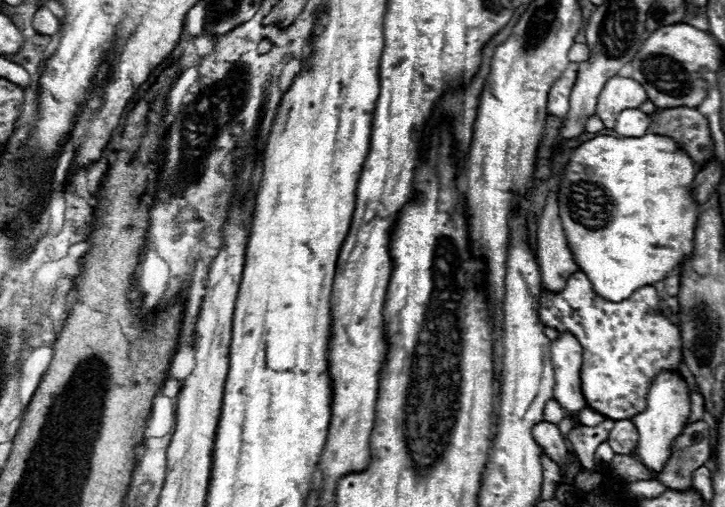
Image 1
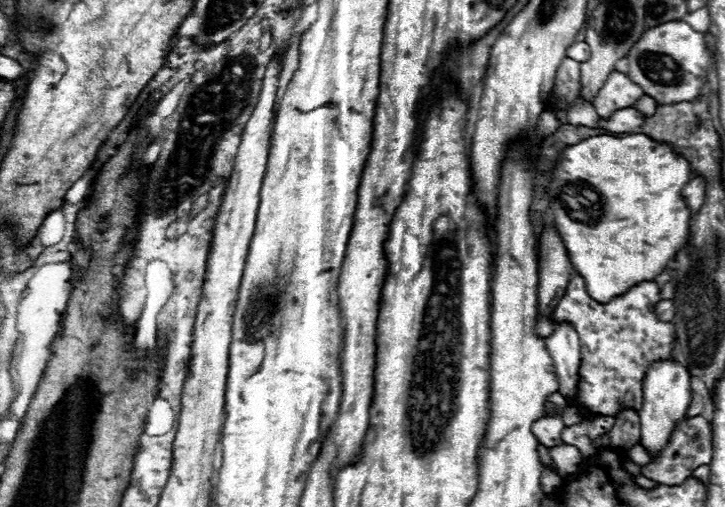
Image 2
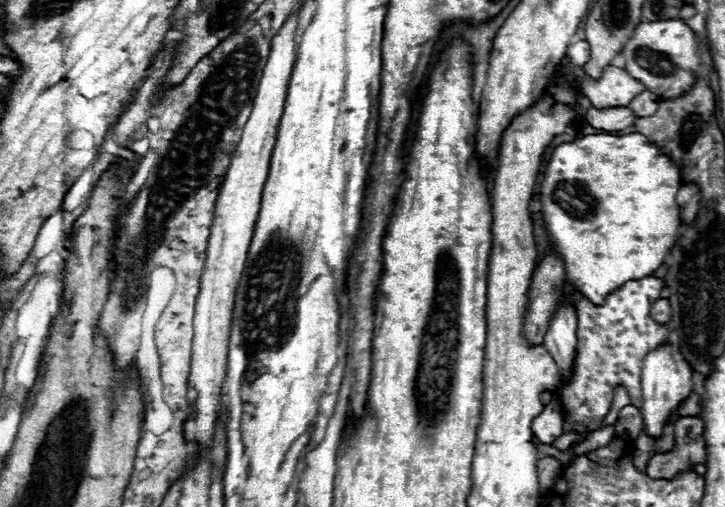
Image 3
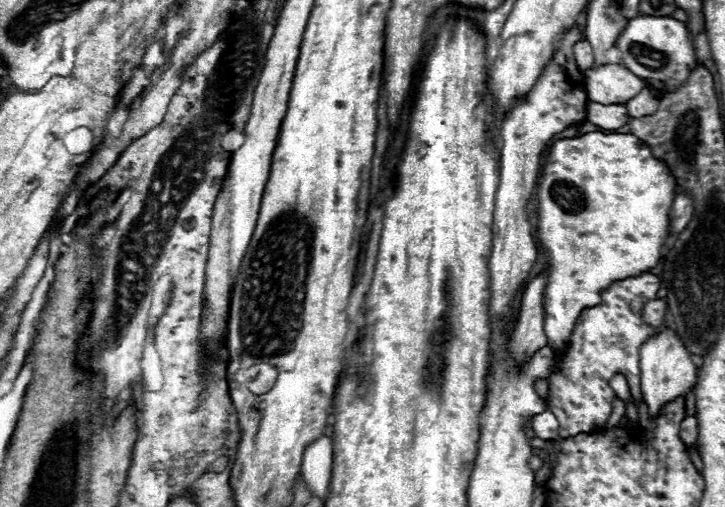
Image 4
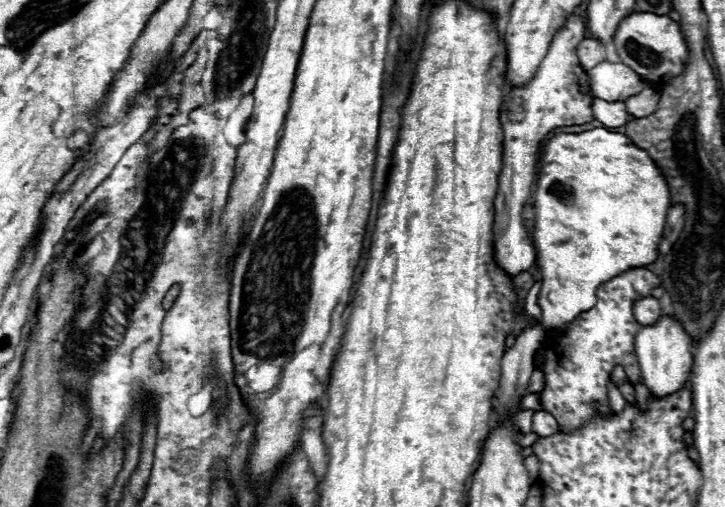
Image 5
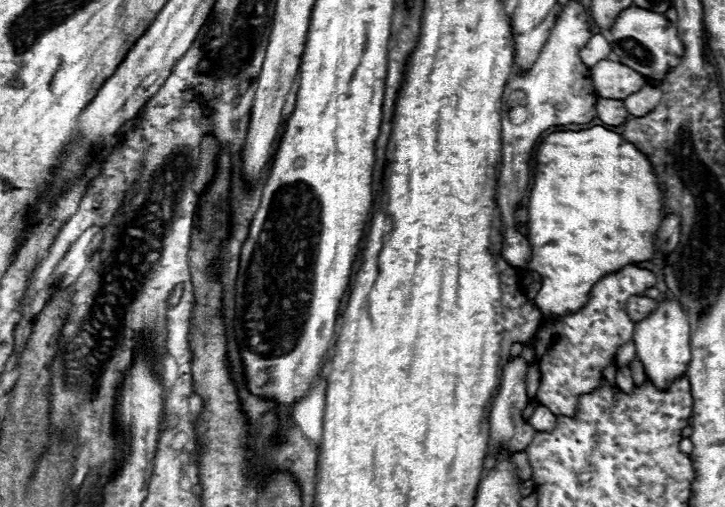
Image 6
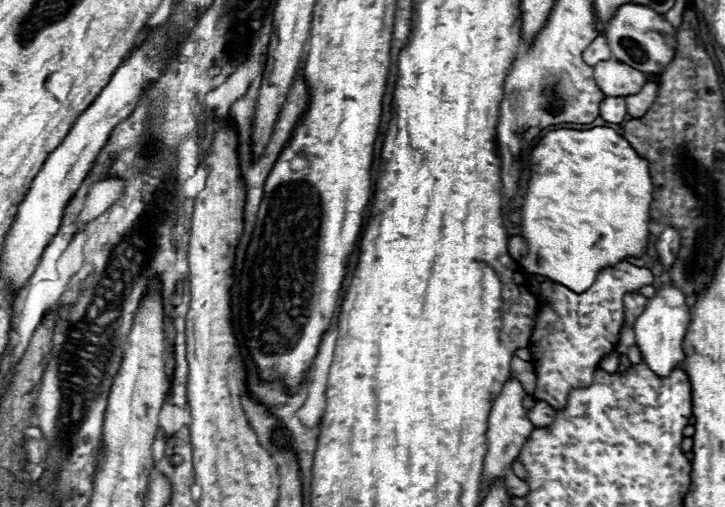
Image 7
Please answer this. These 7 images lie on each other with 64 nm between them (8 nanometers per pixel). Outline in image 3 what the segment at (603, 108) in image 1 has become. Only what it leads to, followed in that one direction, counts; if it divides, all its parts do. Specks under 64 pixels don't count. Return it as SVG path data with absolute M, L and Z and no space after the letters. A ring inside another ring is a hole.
M608 66L598 82L584 78L582 94L596 108L620 108L628 106L638 94L644 92L644 86L634 80L626 70Z

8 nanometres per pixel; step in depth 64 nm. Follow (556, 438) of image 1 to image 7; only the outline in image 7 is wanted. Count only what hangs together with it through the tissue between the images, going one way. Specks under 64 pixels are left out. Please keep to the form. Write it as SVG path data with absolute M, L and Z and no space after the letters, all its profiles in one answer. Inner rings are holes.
M538 400L536 406L532 410L528 410L528 418L530 422L536 426L536 428L546 428L554 422L554 416L556 416L556 410L550 408L546 402Z

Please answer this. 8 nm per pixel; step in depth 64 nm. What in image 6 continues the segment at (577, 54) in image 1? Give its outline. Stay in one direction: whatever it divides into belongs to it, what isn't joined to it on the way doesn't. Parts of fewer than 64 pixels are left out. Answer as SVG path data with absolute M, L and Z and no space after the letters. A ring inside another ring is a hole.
M602 34L592 36L592 38L586 42L586 46L582 48L582 52L580 52L582 62L584 62L588 68L592 68L594 64L598 64L598 60L606 60L608 54L610 54L610 44L608 44L608 40L606 40Z

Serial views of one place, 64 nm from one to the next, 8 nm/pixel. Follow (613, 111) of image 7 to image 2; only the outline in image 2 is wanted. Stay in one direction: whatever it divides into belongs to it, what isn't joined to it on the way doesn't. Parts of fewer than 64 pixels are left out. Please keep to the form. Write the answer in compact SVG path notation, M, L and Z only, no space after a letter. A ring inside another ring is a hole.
M622 108L616 110L610 120L600 120L600 126L610 130L610 132L618 132L618 134L632 134L636 130L642 128L646 116L642 116L638 110L634 108Z

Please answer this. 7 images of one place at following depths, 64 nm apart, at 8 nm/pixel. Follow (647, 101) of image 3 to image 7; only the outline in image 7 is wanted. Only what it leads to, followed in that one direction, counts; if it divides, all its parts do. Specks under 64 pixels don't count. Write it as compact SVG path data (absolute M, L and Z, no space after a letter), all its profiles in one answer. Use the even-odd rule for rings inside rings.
M646 82L638 94L626 96L626 110L632 118L640 118L650 110L658 96L658 84L656 82Z

